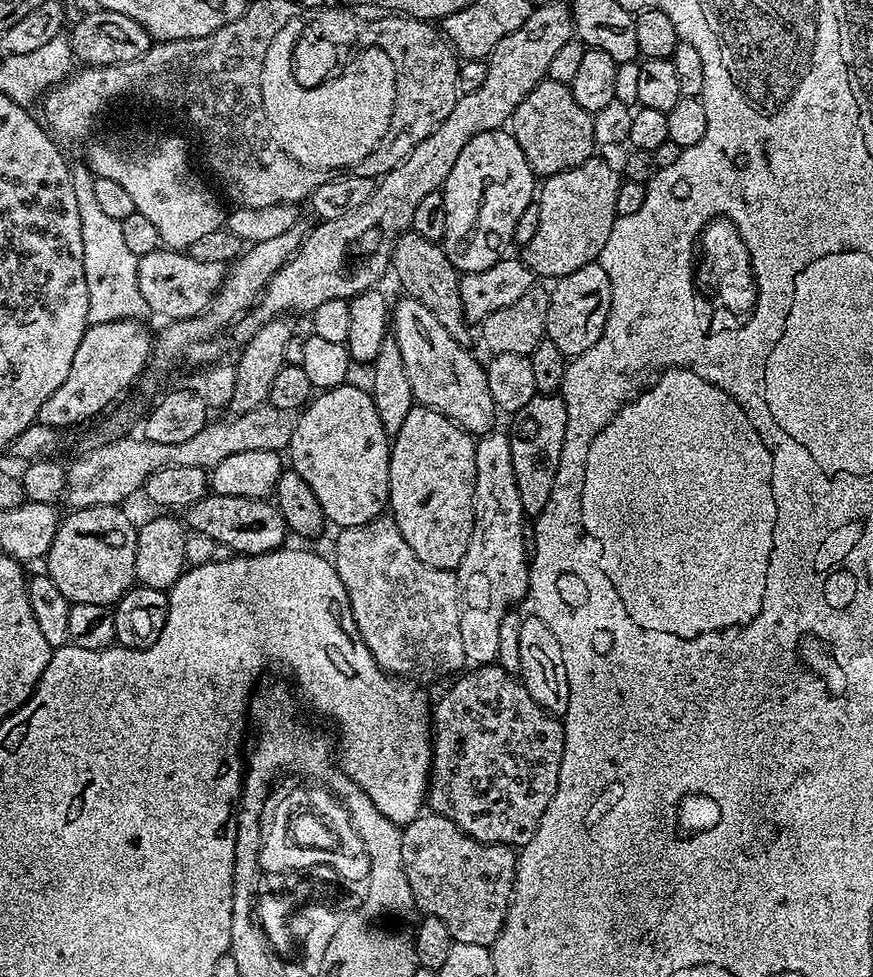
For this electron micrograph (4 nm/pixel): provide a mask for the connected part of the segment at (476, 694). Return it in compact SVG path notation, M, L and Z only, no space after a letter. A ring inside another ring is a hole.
M495 662L491 664L481 664L468 671L465 671L463 675L459 677L461 680L458 681L437 704L435 701L434 707L430 712L432 756L430 775L428 777L428 790L426 793L426 804L431 811L438 813L440 816L450 818L450 822L457 824L466 835L470 838L474 838L478 842L482 842L483 844L522 846L526 842L530 842L530 838L534 838L534 834L538 830L538 822L542 822L542 814L548 812L550 798L554 798L554 794L556 793L556 787L558 786L558 770L562 766L562 754L564 753L564 725L557 717L553 716L552 713L547 712L542 706L538 706L538 702L534 702L534 698L530 698L530 694L525 690L523 683L521 683L515 675L501 668L499 664ZM484 732L489 732L490 735L497 736L502 743L508 744L508 748L512 752L508 752L503 756L496 748L484 748L488 744L488 736Z

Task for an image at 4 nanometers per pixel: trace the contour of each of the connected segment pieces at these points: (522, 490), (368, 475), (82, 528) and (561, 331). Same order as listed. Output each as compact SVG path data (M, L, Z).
M538 394L530 398L522 410L511 413L512 428L507 429L510 458L514 458L514 478L518 482L518 498L525 517L540 516L542 510L546 510L546 502L550 502L550 490L554 490L554 478L562 458L567 417L564 397L559 394Z
M345 382L340 384L337 388L325 388L319 393L297 415L296 429L292 435L292 440L288 443L286 449L287 455L292 455L291 467L298 474L302 474L302 478L306 478L306 483L310 485L310 490L314 490L314 495L318 498L318 502L322 502L322 510L325 517L329 521L336 523L337 529L349 528L350 526L362 526L366 522L375 520L377 516L381 515L388 508L388 483L390 482L390 454L392 453L390 447L390 437L388 431L382 426L382 418L378 418L378 410L374 406L371 395L367 391L364 392L360 388L355 388L352 382Z
M115 504L90 506L69 511L69 516L61 519L46 557L46 574L66 594L69 604L94 602L112 606L133 587L137 525L124 510Z
M593 262L574 270L574 274L566 274L551 285L546 310L546 330L544 335L562 354L569 358L581 356L598 338L606 326L606 318L610 316L610 278L606 278L606 270L602 270L599 262Z

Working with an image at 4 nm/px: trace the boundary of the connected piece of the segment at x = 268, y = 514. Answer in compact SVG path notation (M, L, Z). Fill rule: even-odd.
M209 495L206 500L208 512L192 510L187 513L186 524L193 532L201 532L214 538L218 546L229 548L229 553L241 556L257 556L273 552L285 543L286 529L282 514L271 499L258 496Z

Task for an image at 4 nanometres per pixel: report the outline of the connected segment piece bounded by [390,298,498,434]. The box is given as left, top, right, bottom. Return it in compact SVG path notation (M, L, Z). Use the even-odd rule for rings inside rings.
M409 298L394 304L390 312L390 336L396 340L410 378L412 399L421 408L432 408L453 420L469 434L493 431L498 417L494 398L490 398L488 373L483 363L471 356L465 345L458 343L443 328L441 322L420 301Z

